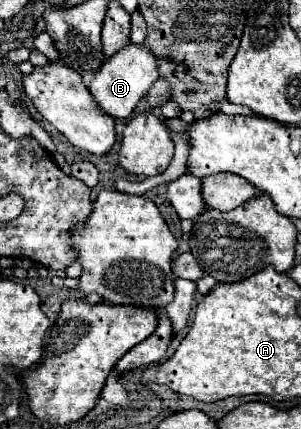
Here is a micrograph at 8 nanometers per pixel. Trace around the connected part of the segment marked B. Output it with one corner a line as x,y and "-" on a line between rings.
129,44
117,54
113,54
95,74
93,80
89,82
89,92
93,100
97,102
97,108
113,118
129,118
137,102
147,94
147,90
153,86
153,82
159,78
157,72
157,60
151,54
149,48

